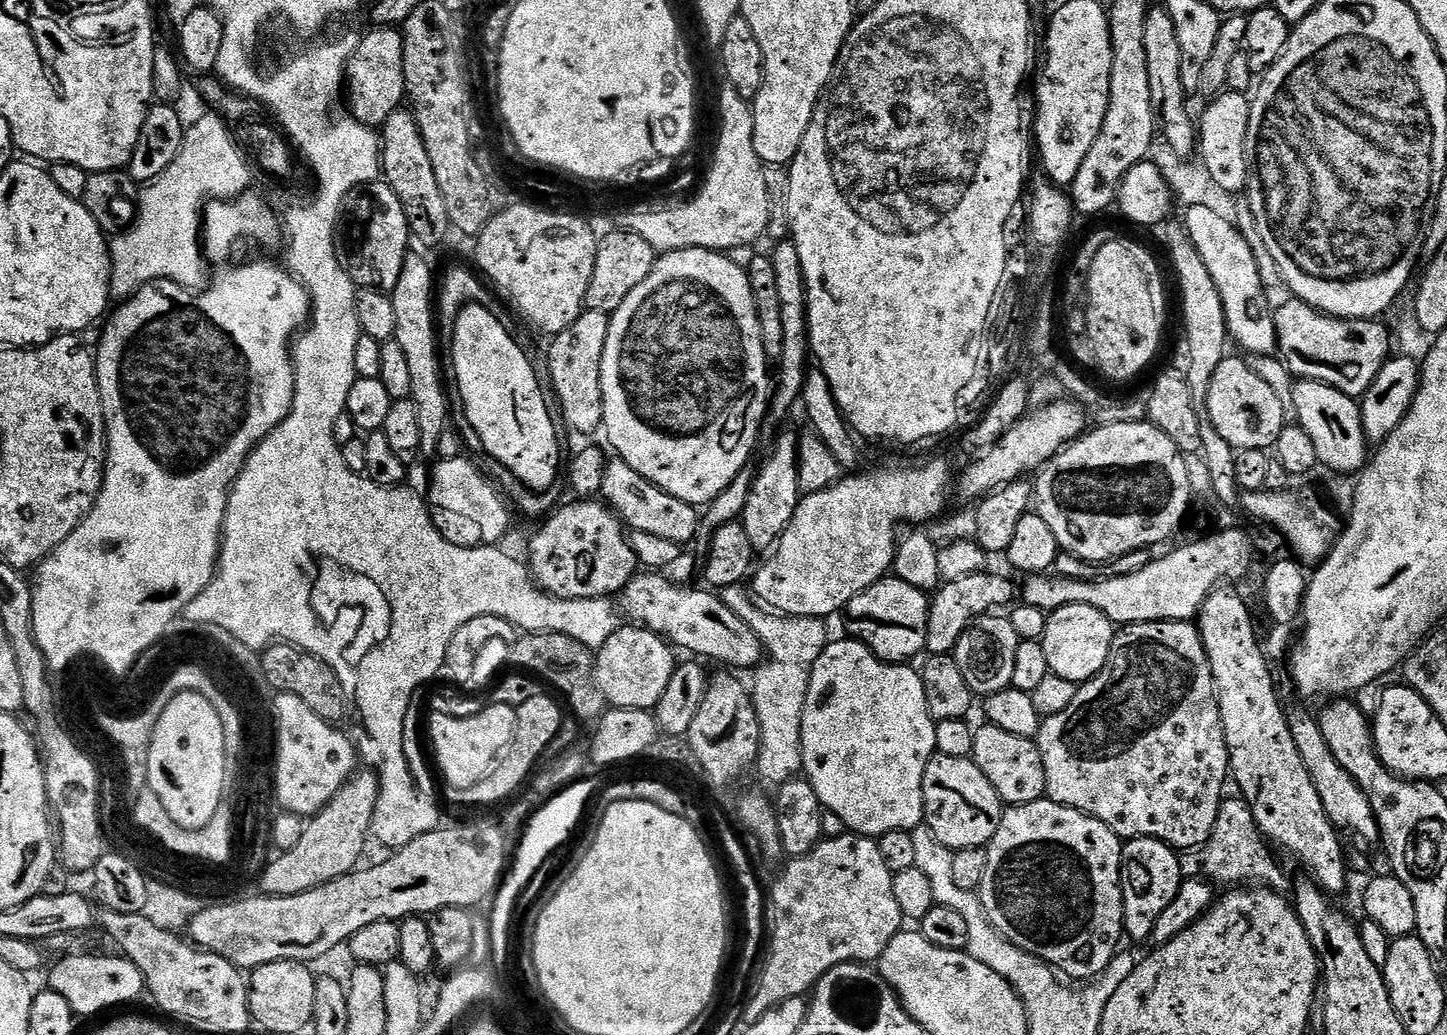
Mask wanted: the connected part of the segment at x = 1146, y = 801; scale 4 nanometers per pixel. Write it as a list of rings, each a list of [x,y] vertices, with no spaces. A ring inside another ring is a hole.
[[[1159,620],[1145,624],[1125,624],[1112,639],[1110,658],[1106,658],[1106,666],[1094,678],[1077,687],[1074,700],[1062,714],[1045,716],[1038,737],[1042,766],[1046,766],[1046,796],[1056,804],[1078,810],[1106,826],[1121,841],[1137,840],[1145,836],[1169,844],[1177,850],[1193,850],[1204,845],[1215,830],[1216,819],[1222,811],[1222,801],[1226,796],[1224,783],[1229,783],[1228,747],[1222,726],[1222,714],[1216,697],[1214,674],[1210,670],[1210,658],[1206,654],[1206,646],[1200,637],[1199,627],[1186,620]]]

